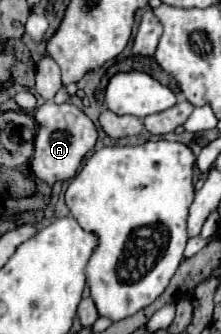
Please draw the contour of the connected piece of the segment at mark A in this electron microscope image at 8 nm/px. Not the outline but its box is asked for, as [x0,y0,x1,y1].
[31,101,97,185]

